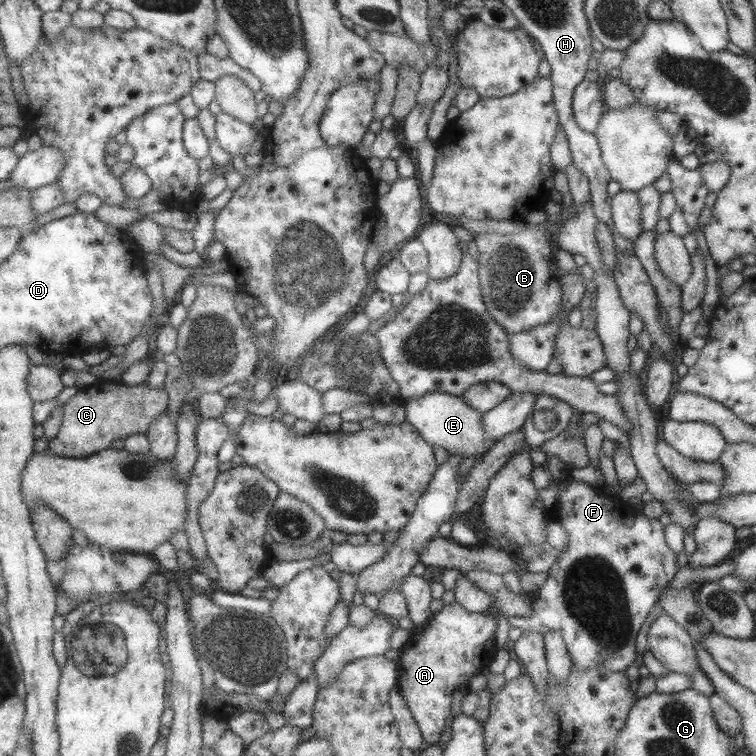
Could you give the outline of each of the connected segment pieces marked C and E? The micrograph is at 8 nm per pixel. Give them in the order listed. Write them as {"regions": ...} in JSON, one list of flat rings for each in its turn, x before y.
{"regions":[[[102,380,81,389,63,406,63,419,57,436,50,440,49,450,67,458,83,458,107,450,113,446,113,440,127,440,135,434,146,434,150,426,167,410,167,391,151,388,148,384,131,386,123,380]],[[431,392,419,398,409,398,404,402,405,420,415,425,431,447,439,446,447,454,456,454,460,458,480,460,490,449,494,440,487,440,483,434,482,413,473,410,457,395,443,392]]]}

